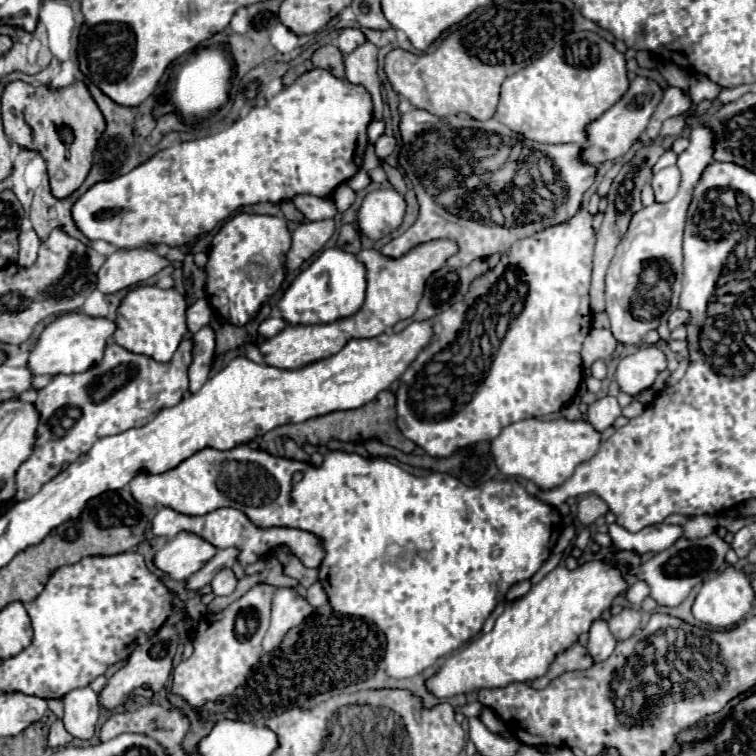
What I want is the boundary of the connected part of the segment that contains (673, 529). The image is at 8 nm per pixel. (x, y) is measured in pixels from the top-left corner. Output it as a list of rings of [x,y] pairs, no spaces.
[[[614,523],[608,527],[608,535],[616,549],[634,551],[638,555],[644,555],[644,553],[660,553],[668,549],[676,539],[682,537],[682,527],[658,523],[652,527],[644,527],[644,531],[630,533],[624,527]]]

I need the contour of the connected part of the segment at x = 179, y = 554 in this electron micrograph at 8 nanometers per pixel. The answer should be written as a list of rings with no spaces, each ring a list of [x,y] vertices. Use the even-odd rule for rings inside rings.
[[[182,531],[174,541],[168,541],[156,555],[154,565],[174,581],[184,581],[216,555],[216,547],[204,543],[198,535]]]

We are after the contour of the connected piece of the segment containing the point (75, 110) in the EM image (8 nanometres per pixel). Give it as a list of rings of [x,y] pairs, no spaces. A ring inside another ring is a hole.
[[[22,81],[10,83],[2,95],[2,121],[6,135],[20,149],[30,149],[44,157],[50,175],[50,189],[56,199],[66,199],[84,183],[92,167],[92,153],[96,149],[98,137],[106,129],[98,105],[94,103],[86,85],[80,81],[60,91],[32,87]],[[64,127],[72,131],[70,143],[64,143],[60,137],[60,129]]]

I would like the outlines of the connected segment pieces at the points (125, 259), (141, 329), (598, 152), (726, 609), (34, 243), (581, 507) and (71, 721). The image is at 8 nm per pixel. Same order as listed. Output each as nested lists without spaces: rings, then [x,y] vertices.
[[[152,247],[132,249],[126,253],[112,253],[106,257],[104,265],[98,271],[96,287],[104,295],[118,293],[122,289],[134,287],[140,281],[156,275],[168,265]]]
[[[136,287],[132,289],[122,305],[118,307],[114,341],[124,349],[148,355],[158,363],[168,363],[178,349],[180,341],[184,341],[190,331],[186,325],[186,299],[176,289],[158,289],[158,287]]]
[[[636,77],[630,83],[628,93],[614,107],[610,107],[600,119],[588,125],[588,143],[590,143],[590,147],[586,149],[588,163],[600,165],[602,161],[624,157],[630,151],[630,147],[636,143],[638,135],[646,131],[656,105],[662,101],[662,95],[664,95],[664,89],[658,83],[648,81],[646,77]]]
[[[728,567],[726,571],[718,573],[716,577],[708,579],[702,585],[702,589],[698,591],[696,601],[692,605],[692,615],[700,623],[704,623],[712,629],[726,629],[726,627],[740,623],[744,619],[744,615],[750,611],[752,603],[754,603],[754,591],[752,591],[748,575],[742,571],[736,571],[734,567]]]
[[[34,231],[22,233],[20,235],[20,257],[18,257],[18,265],[20,267],[32,267],[38,259],[38,247],[40,247],[40,239]]]
[[[588,495],[584,497],[580,503],[578,503],[578,513],[576,517],[584,523],[584,525],[590,525],[594,523],[600,515],[606,515],[608,513],[608,505],[598,497],[598,495]]]
[[[90,687],[74,689],[64,695],[64,727],[76,739],[94,739],[98,723],[98,695]]]

